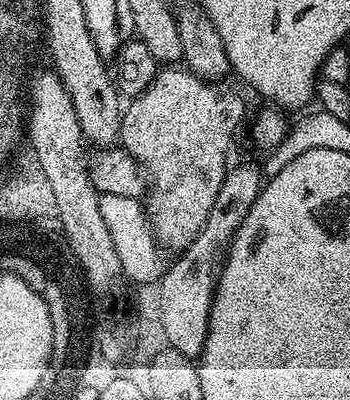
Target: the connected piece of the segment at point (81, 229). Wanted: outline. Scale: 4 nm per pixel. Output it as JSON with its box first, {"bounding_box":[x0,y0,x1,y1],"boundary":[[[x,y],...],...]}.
{"bounding_box":[26,69,122,285],"boundary":[[[47,69],[34,75],[32,87],[26,90],[26,98],[30,103],[26,114],[26,138],[34,151],[38,152],[39,163],[50,180],[57,200],[59,221],[65,222],[63,237],[67,249],[71,257],[73,254],[80,261],[83,277],[90,276],[96,285],[116,284],[122,278],[118,251],[114,248],[114,240],[110,240],[110,228],[106,228],[106,220],[102,220],[100,195],[96,193],[88,175],[84,134],[80,130],[78,116],[74,116],[70,92],[66,92],[55,69]]]}

